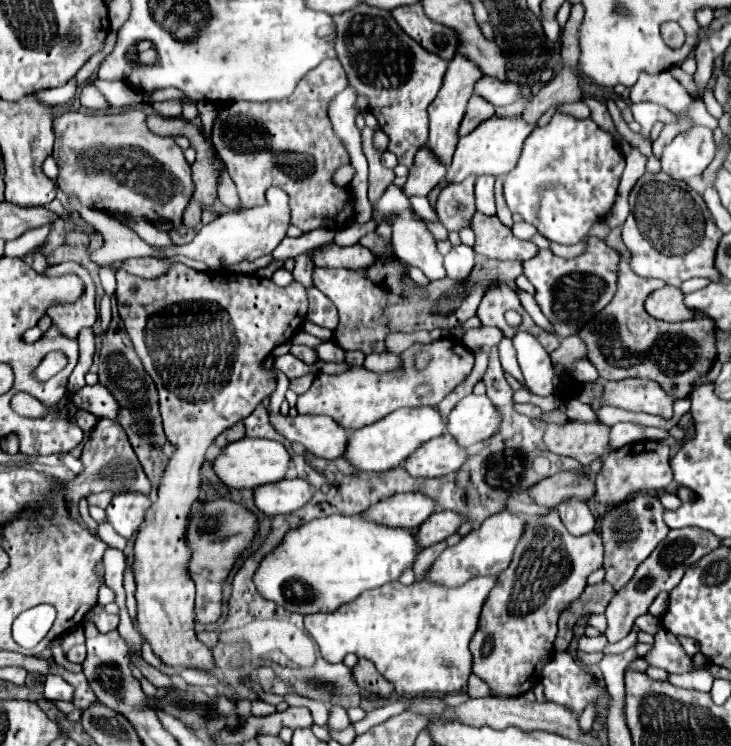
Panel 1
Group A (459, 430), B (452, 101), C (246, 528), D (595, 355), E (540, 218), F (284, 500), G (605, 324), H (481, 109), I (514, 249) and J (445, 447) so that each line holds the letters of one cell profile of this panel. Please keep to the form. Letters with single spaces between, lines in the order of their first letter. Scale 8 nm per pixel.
A
B
C
D G
E
F
H
I
J

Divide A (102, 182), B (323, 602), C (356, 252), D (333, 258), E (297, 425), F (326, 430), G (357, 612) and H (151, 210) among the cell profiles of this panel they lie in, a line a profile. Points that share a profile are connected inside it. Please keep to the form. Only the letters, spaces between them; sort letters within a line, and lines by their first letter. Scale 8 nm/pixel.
A H
B
C D
E F
G

